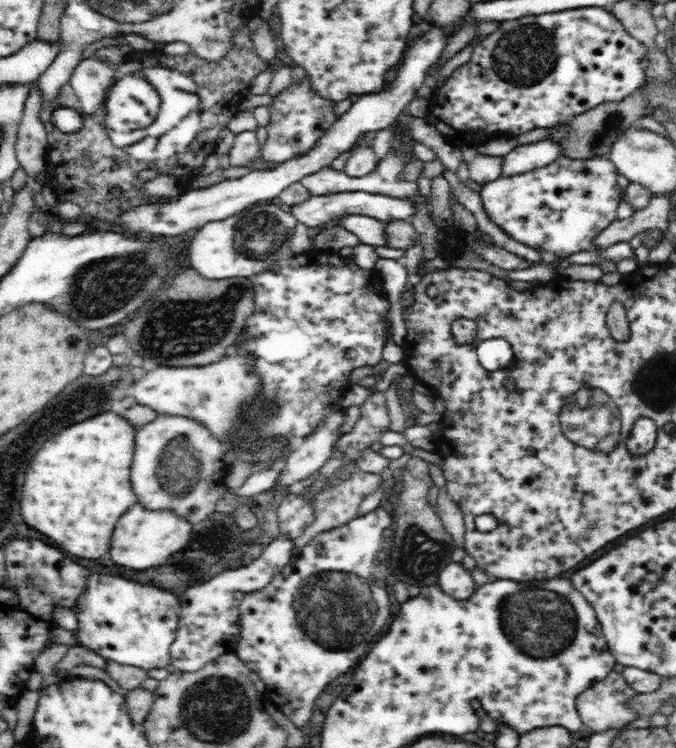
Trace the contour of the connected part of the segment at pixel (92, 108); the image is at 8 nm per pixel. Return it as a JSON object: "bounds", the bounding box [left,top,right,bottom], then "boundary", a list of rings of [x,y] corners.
{"bounds":[69,58,116,114],"boundary":[[[84,58],[78,64],[69,84],[74,89],[84,114],[94,114],[104,106],[106,94],[114,84],[116,68],[116,64],[98,58]]]}

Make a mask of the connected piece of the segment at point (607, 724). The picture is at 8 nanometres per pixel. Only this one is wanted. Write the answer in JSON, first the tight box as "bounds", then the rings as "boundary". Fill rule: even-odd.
{"bounds":[576,671,641,732],"boundary":[[[612,671],[604,680],[594,684],[590,689],[584,690],[578,696],[576,708],[580,713],[582,722],[590,728],[591,732],[606,732],[610,728],[628,726],[630,722],[634,722],[634,720],[638,720],[641,717],[638,715],[638,711],[634,711],[628,705],[628,700],[636,695],[636,691],[627,684],[622,673]]]}

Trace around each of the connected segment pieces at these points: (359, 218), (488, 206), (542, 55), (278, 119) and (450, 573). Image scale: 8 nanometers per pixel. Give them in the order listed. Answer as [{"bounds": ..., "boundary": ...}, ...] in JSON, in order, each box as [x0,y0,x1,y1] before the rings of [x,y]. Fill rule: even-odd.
[{"bounds":[337,214,386,246],"boundary":[[[357,214],[343,215],[337,226],[353,232],[364,244],[386,246],[384,223],[375,218]]]},{"bounds":[478,157,622,257],"boundary":[[[558,157],[546,166],[538,167],[516,176],[500,176],[482,184],[478,192],[488,217],[514,240],[532,247],[538,252],[550,251],[556,257],[592,248],[594,237],[614,219],[619,207],[622,188],[618,185],[618,171],[609,158],[574,160]]]},{"bounds":[429,6,651,145],"boundary":[[[587,6],[574,7],[570,10],[554,11],[553,13],[526,15],[517,19],[504,21],[497,28],[481,40],[472,50],[472,58],[467,64],[460,66],[444,80],[444,83],[436,90],[430,100],[429,119],[436,118],[442,124],[448,124],[450,128],[456,128],[466,138],[470,138],[469,145],[482,145],[494,138],[510,138],[518,136],[523,132],[530,132],[534,128],[548,128],[558,123],[567,123],[579,114],[598,106],[600,103],[624,100],[634,93],[644,82],[644,72],[651,64],[648,47],[632,37],[624,28],[624,25],[612,13],[606,11],[605,7]]]},{"bounds":[258,78,339,162],"boundary":[[[304,78],[300,84],[288,86],[284,92],[280,92],[270,106],[270,124],[268,124],[268,138],[261,147],[258,160],[263,162],[286,162],[300,157],[314,148],[314,144],[320,141],[330,131],[330,126],[338,121],[339,116],[334,112],[336,101],[322,97],[313,90],[310,78]]]},{"bounds":[438,561,476,599],"boundary":[[[454,561],[442,569],[439,574],[438,585],[446,590],[446,593],[458,599],[470,598],[476,589],[471,572],[466,570],[461,562]]]}]

